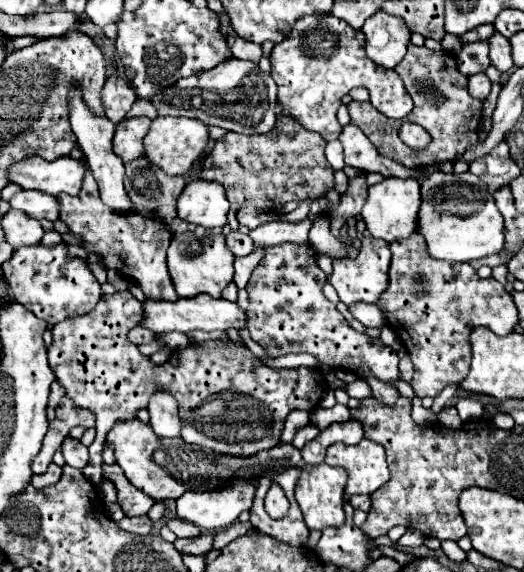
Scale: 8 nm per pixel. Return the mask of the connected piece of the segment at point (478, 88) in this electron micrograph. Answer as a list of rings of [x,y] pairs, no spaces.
[[[476,73],[474,77],[470,77],[468,81],[468,93],[474,97],[474,99],[480,99],[484,101],[490,93],[490,87],[492,87],[492,81],[488,79],[486,73]]]

